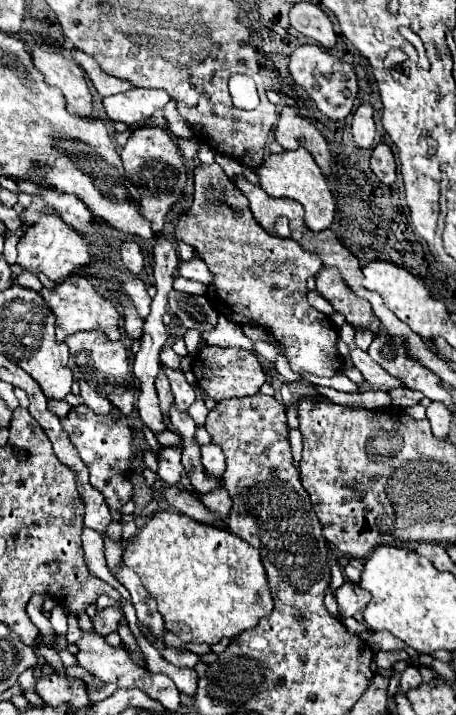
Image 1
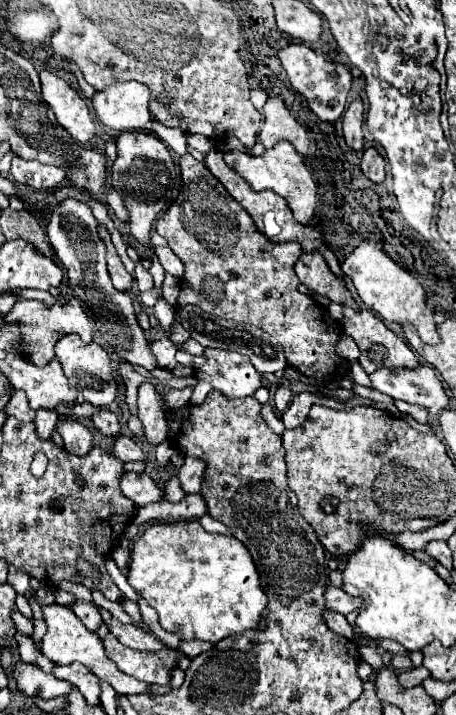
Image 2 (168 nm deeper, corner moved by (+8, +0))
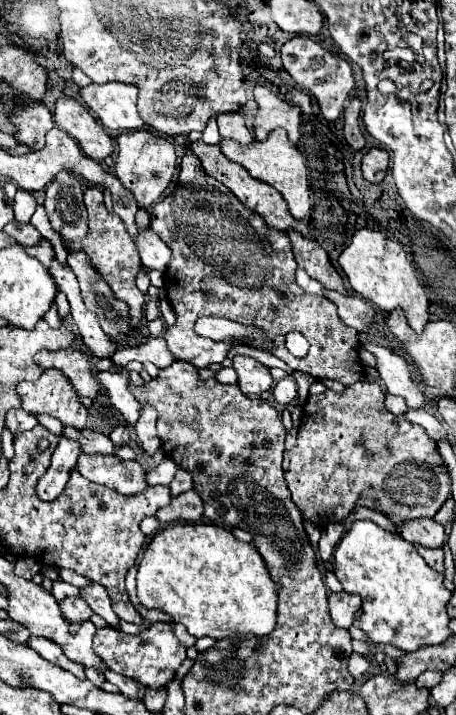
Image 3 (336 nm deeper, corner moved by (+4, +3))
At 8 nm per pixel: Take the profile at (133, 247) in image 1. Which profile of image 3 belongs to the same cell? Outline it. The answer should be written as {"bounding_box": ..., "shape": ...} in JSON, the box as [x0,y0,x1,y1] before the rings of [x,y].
{"bounding_box":[63,187,145,327],"shape":[[[89,187],[85,191],[85,205],[87,205],[87,213],[89,213],[89,237],[81,239],[81,241],[73,241],[67,245],[67,241],[63,239],[63,245],[73,249],[73,251],[85,251],[89,253],[89,259],[93,263],[93,267],[105,277],[105,281],[111,285],[115,297],[127,301],[129,309],[131,309],[131,321],[133,321],[133,327],[137,327],[137,323],[141,321],[141,315],[143,315],[143,303],[145,303],[145,295],[137,289],[135,285],[135,273],[139,271],[141,267],[141,261],[139,261],[139,253],[137,253],[137,247],[133,245],[131,237],[127,235],[127,229],[123,225],[123,221],[115,215],[115,213],[109,213],[105,209],[105,203],[103,203],[103,191],[97,189],[97,187]]]}

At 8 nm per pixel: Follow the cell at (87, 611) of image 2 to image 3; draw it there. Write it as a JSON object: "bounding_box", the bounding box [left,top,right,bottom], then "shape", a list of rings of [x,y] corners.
{"bounding_box":[59,597,93,623],"shape":[[[67,597],[59,605],[61,605],[65,617],[69,617],[69,621],[73,621],[73,623],[81,623],[85,619],[91,619],[91,615],[93,615],[93,609],[89,605],[85,605],[85,601],[81,601],[79,597]]]}

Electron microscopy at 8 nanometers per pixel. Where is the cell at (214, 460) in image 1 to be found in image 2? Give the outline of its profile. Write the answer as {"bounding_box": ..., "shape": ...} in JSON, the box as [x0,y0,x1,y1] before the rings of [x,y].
{"bounding_box":[177,456,205,494],"shape":[[[187,456],[183,466],[177,472],[177,478],[181,482],[183,492],[187,494],[199,494],[201,490],[201,482],[203,482],[203,474],[205,474],[205,464],[201,464],[201,460]]]}

